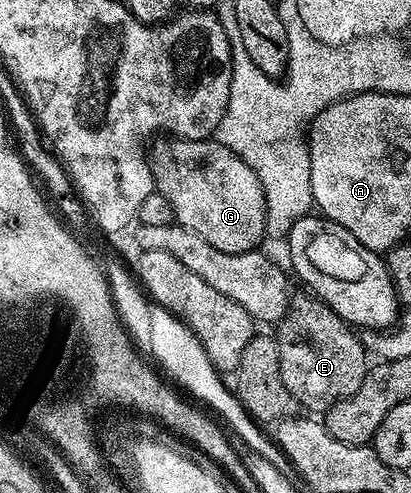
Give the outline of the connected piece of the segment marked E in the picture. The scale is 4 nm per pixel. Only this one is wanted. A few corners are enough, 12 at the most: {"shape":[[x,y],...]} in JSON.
{"shape":[[324,301],[275,325],[279,371],[306,410],[359,391],[367,350]]}

